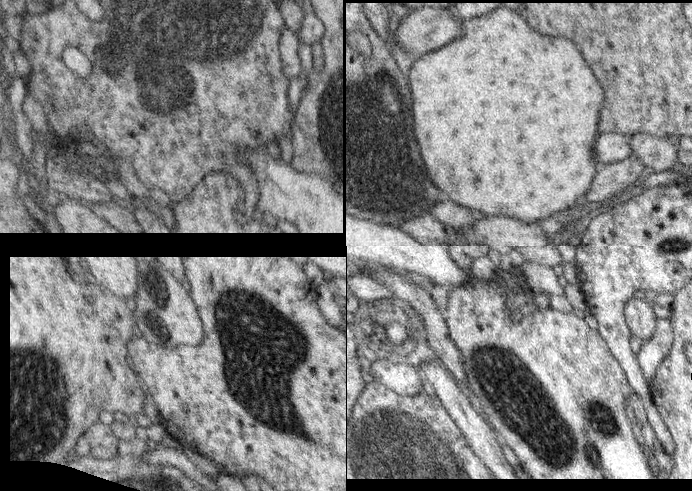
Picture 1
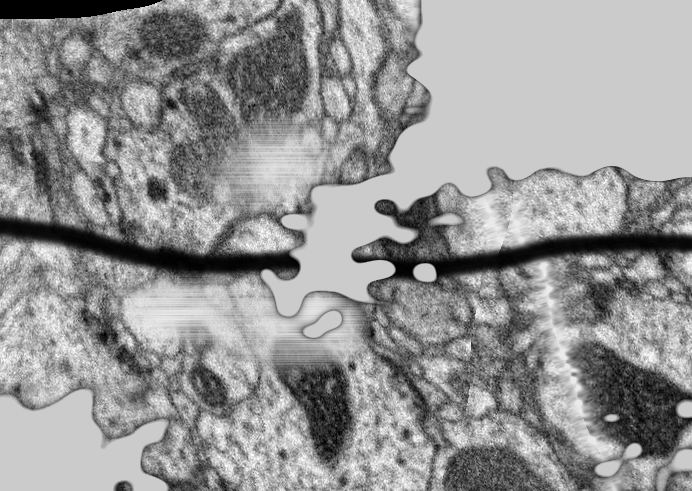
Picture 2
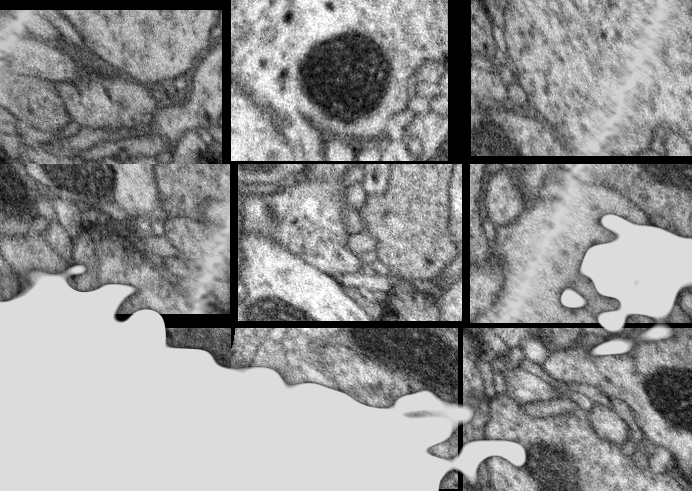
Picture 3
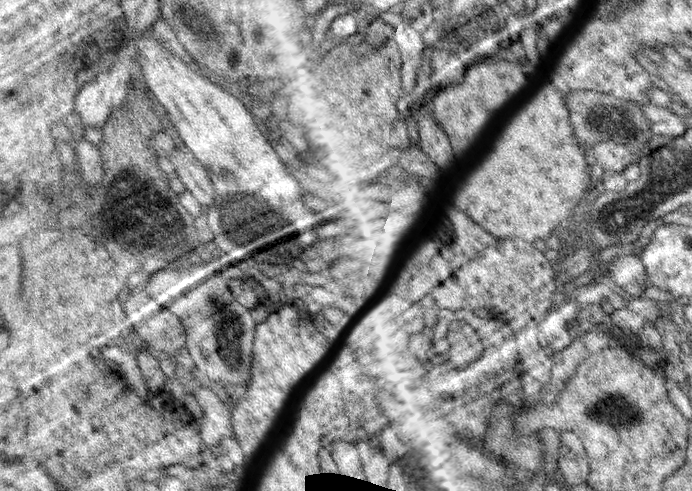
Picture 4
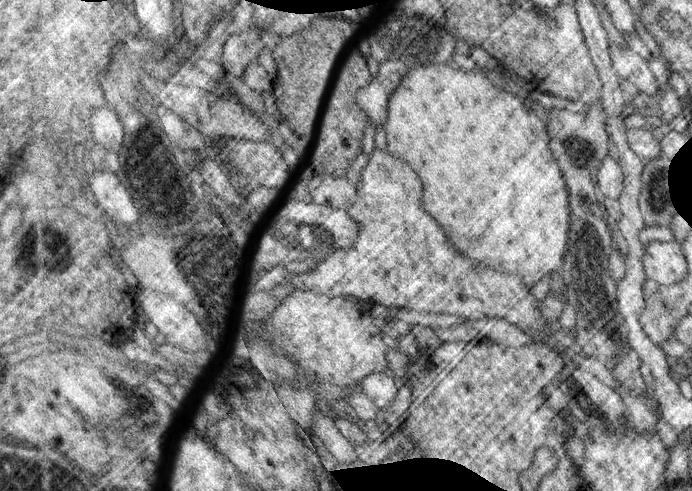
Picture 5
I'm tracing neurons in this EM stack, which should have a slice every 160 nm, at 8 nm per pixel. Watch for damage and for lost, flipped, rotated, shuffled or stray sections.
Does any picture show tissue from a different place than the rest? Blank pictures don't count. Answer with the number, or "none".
none

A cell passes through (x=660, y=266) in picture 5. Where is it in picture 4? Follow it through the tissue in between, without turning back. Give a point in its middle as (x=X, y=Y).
(x=680, y=257)

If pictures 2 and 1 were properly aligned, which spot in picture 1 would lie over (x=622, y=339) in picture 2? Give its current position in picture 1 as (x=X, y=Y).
(x=531, y=351)

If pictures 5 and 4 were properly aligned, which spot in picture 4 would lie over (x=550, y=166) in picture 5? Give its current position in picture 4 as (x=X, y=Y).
(x=545, y=147)

